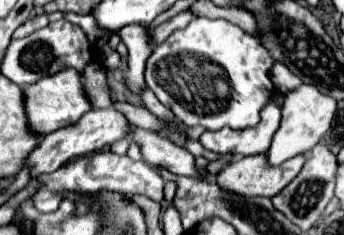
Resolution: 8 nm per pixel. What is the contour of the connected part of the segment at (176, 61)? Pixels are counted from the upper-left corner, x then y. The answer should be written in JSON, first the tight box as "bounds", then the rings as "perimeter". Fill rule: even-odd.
{"bounds":[146,18,274,130],"perimeter":[[[196,18],[186,28],[172,32],[162,44],[154,48],[146,64],[146,84],[156,94],[156,98],[168,106],[180,122],[184,122],[184,126],[202,126],[208,130],[230,126],[234,130],[244,130],[260,122],[260,110],[274,96],[274,84],[270,80],[272,66],[274,60],[268,50],[264,50],[260,40],[236,24],[228,20]]]}

